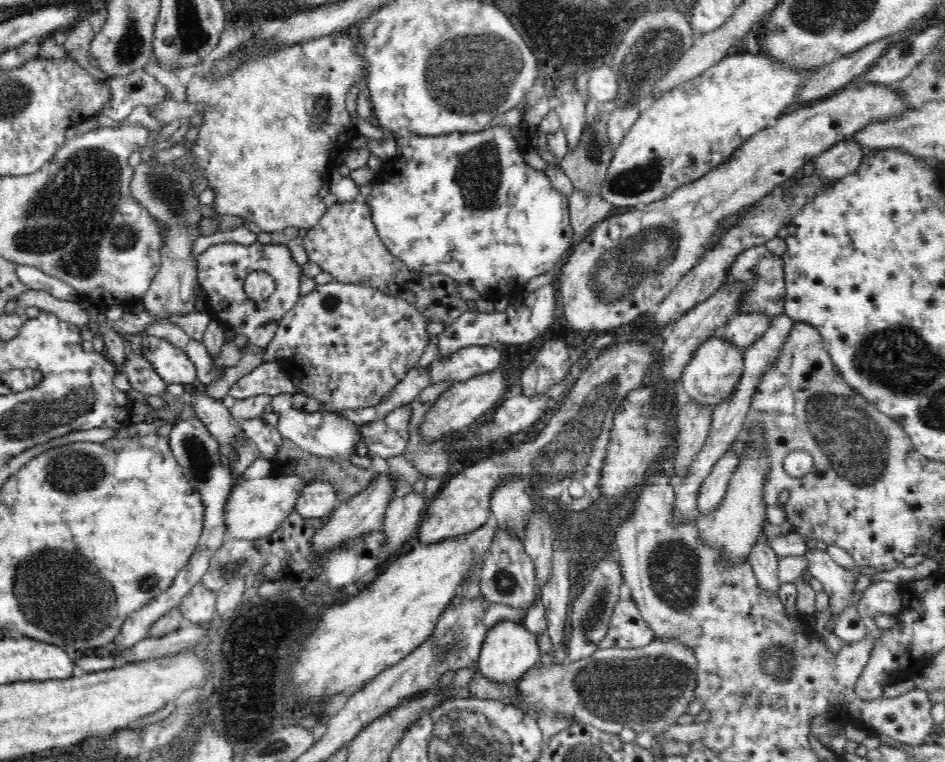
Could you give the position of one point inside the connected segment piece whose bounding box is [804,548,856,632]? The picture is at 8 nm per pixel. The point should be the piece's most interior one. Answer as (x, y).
(838, 582)

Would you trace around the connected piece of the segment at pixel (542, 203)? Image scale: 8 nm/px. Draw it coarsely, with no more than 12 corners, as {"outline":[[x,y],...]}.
{"outline":[[532,129],[392,132],[386,248],[491,301],[554,271],[569,199]]}

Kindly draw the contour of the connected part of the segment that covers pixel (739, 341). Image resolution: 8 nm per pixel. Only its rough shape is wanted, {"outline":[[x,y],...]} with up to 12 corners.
{"outline":[[738,313],[720,337],[744,352],[770,328],[773,317]]}

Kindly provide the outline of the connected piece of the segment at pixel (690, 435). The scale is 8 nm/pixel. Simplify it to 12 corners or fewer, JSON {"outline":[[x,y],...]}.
{"outline":[[692,401],[679,408],[676,479],[703,450],[713,408]]}

